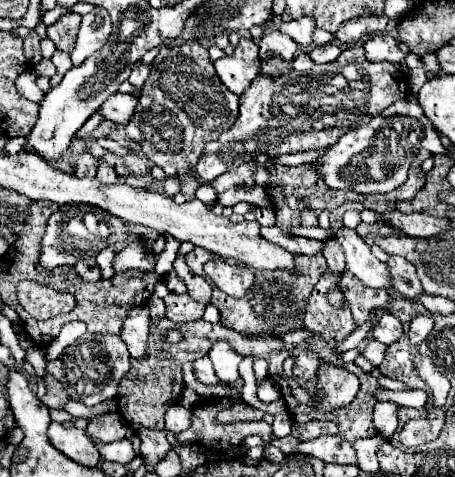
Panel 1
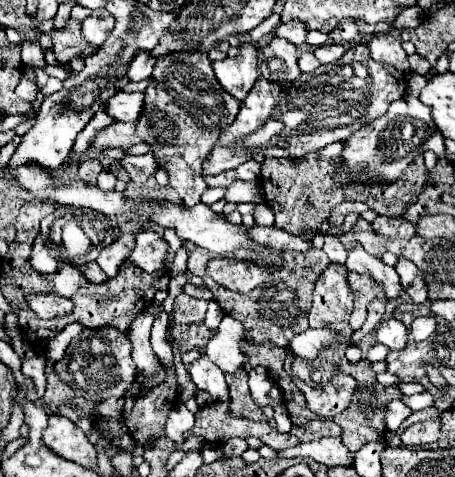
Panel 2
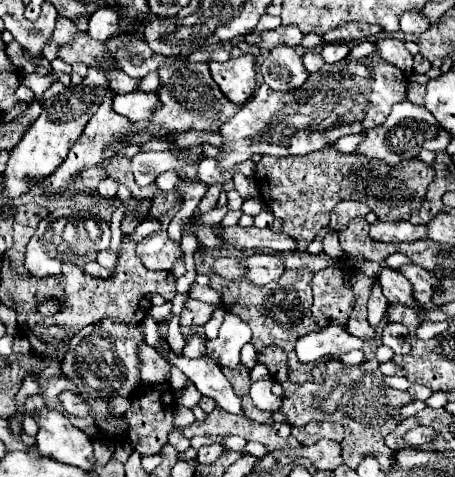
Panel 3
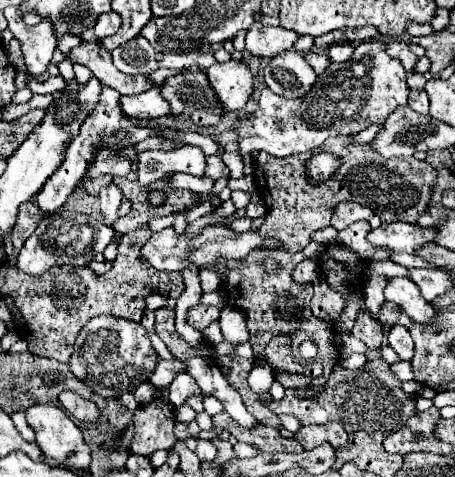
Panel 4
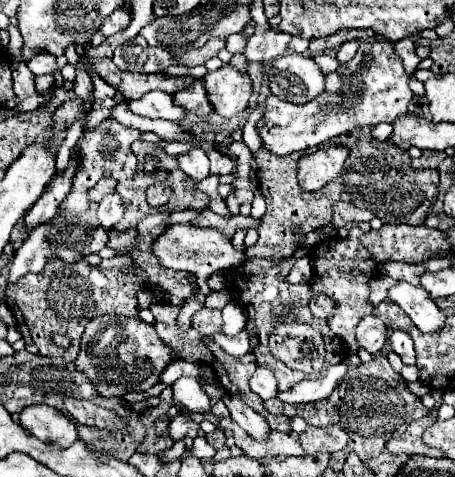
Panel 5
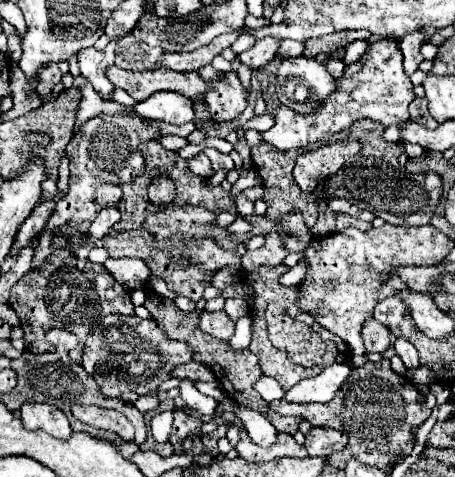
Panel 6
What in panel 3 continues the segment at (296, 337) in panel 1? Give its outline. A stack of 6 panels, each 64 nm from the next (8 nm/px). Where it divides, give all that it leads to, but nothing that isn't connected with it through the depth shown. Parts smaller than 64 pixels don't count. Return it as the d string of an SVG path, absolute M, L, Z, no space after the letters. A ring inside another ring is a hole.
M326 326L320 332L310 332L296 340L296 354L304 364L328 354L342 356L354 348L362 348L362 340L356 340L356 336L348 334L342 326Z

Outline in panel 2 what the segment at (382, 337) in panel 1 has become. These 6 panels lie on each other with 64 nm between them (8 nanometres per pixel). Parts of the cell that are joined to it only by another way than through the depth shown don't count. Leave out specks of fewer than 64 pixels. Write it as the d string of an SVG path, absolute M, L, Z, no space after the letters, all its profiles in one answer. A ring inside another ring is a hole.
M396 318L382 320L378 324L378 330L376 330L376 340L392 350L402 350L406 346L406 340L408 340L406 326Z

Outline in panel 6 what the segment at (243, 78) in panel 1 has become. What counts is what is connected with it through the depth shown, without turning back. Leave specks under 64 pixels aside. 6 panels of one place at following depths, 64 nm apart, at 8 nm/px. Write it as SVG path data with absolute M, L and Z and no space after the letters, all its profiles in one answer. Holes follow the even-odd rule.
M224 72L220 78L210 80L212 88L204 98L214 122L228 122L238 118L248 106L248 90L242 86L236 72Z

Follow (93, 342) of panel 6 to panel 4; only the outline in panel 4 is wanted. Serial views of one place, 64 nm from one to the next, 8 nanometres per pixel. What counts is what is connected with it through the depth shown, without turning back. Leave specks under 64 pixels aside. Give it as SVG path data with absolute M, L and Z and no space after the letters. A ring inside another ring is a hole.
M104 316L104 328L98 332L88 332L88 328L84 328L84 334L76 338L76 350L70 356L68 366L72 368L72 374L78 380L84 380L84 384L88 384L88 388L92 388L98 396L120 398L146 382L148 374L154 372L156 358L158 356L152 350L142 324L116 316Z

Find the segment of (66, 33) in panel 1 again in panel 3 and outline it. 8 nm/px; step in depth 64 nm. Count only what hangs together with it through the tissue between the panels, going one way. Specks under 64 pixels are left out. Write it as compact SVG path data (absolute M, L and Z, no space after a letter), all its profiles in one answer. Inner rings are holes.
M76 32L74 40L68 42L68 44L62 44L58 46L58 58L68 62L68 64L74 64L74 62L84 62L86 66L94 60L94 58L104 58L108 60L106 56L106 46L98 40L90 40L84 32Z

